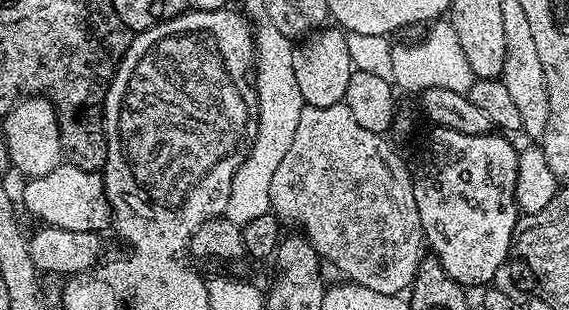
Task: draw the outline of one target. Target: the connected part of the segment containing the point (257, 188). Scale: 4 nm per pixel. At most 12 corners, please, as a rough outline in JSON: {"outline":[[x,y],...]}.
{"outline":[[268,21],[254,35],[257,127],[224,217],[269,214],[272,176],[304,106],[295,44]]}

